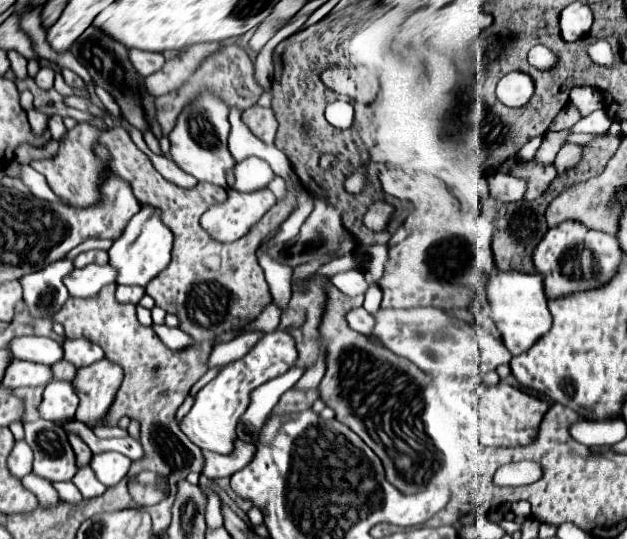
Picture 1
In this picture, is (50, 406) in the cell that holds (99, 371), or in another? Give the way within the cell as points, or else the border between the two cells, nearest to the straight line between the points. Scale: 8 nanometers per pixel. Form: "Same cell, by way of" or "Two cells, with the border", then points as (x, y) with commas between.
Two cells, with the border (72, 382), (73, 387), (75, 388), (75, 393), (77, 393), (77, 397), (79, 397), (79, 404), (75, 413), (74, 420)

